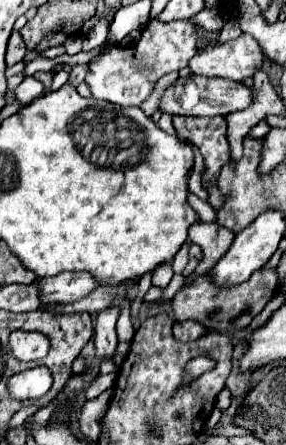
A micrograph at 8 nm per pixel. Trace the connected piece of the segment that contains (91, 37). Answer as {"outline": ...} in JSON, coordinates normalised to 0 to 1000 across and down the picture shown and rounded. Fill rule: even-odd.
{"outline":[[[353,43],[353,47],[332,56],[332,65],[290,83],[290,115],[360,106],[367,92],[374,92],[374,70],[381,70],[381,52],[374,52],[367,43]]]}

